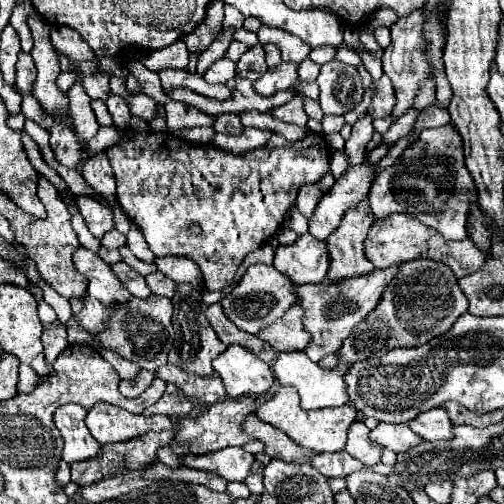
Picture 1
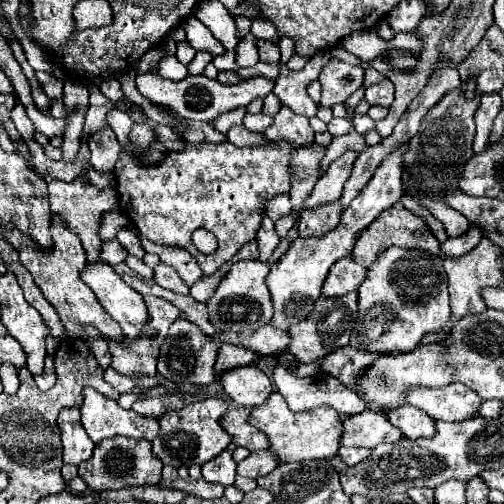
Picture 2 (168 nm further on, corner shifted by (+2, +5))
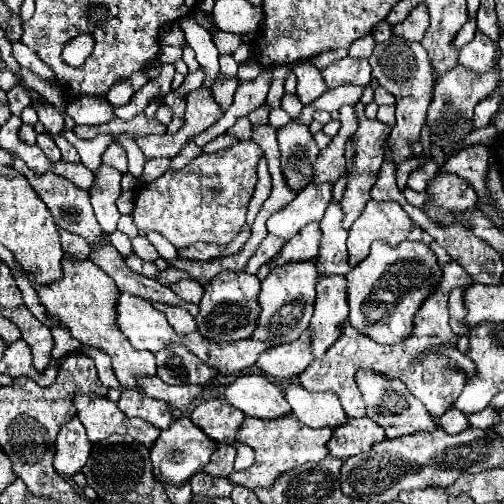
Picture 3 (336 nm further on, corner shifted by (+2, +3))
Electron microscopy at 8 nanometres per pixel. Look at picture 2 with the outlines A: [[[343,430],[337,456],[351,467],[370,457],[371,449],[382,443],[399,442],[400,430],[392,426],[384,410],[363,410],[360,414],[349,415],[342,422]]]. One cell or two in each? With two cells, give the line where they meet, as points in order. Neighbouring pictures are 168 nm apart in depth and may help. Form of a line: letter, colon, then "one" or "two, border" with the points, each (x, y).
A: two, border (341, 446), (360, 446), (370, 449)

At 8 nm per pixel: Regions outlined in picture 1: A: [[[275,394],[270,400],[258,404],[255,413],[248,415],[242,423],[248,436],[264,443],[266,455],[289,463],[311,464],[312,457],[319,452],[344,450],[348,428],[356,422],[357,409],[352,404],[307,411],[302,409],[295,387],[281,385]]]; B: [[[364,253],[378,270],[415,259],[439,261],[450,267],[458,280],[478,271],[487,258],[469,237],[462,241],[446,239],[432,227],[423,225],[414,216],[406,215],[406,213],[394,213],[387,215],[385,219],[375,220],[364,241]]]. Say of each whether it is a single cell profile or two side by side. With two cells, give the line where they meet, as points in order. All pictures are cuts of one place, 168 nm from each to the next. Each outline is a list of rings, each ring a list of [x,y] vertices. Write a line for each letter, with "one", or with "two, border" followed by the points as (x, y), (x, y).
A: two, border (254, 413), (263, 421), (283, 430), (302, 447), (318, 452)
B: one

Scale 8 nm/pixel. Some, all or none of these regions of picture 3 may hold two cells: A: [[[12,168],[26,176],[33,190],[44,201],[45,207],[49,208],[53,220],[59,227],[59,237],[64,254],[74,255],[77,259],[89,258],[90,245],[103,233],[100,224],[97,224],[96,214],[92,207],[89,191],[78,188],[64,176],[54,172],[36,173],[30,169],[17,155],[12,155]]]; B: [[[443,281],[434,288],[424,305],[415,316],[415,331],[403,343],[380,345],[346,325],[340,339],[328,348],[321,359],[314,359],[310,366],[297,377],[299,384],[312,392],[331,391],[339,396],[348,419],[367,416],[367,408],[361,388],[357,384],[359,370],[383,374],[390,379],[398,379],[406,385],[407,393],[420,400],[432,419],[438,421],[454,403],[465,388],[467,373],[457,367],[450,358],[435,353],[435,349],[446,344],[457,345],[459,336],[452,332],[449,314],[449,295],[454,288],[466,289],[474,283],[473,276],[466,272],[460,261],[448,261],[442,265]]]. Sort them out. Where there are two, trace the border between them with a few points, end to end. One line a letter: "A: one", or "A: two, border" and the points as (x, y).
A: two, border (59, 228), (79, 233), (89, 245)
B: one

